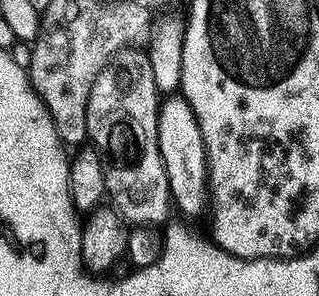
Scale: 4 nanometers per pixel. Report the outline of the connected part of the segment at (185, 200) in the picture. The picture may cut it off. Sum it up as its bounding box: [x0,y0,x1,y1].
[157,95,209,213]

